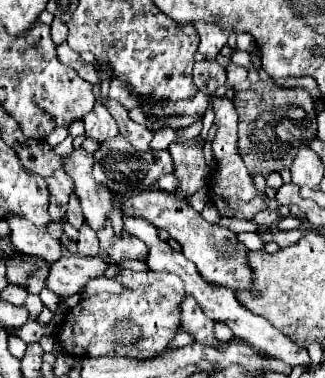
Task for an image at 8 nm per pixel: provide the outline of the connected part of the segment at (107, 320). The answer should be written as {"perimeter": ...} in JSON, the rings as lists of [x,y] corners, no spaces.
{"perimeter":[[[130,269],[120,271],[116,279],[126,285],[124,293],[94,295],[90,299],[80,301],[74,309],[66,313],[62,325],[58,327],[56,339],[68,355],[106,355],[146,361],[170,347],[170,341],[174,339],[180,323],[180,301],[186,295],[182,279],[174,273],[136,273]]]}

